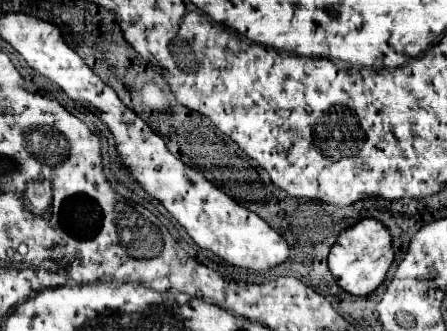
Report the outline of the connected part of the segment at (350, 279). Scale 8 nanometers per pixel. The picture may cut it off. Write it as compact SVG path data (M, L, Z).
M364 218L364 220L356 222L354 226L346 228L344 232L340 232L340 236L328 256L328 268L334 274L334 278L338 280L342 290L346 290L354 296L368 296L384 282L386 272L390 270L390 266L394 262L394 254L396 254L396 250L394 250L388 228L374 218Z

